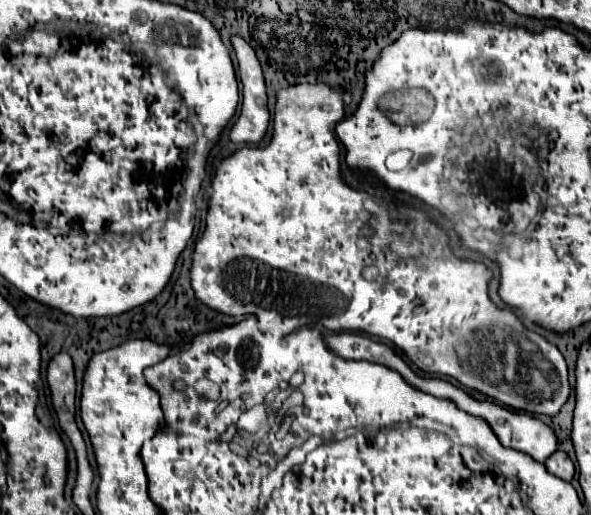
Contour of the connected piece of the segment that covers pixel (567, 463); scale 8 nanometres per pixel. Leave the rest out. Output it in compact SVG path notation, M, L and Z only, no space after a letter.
M557 450L553 452L547 460L545 460L545 468L549 474L565 480L565 482L571 482L573 474L575 474L575 466L573 462L569 460L569 456L563 452L563 450Z

